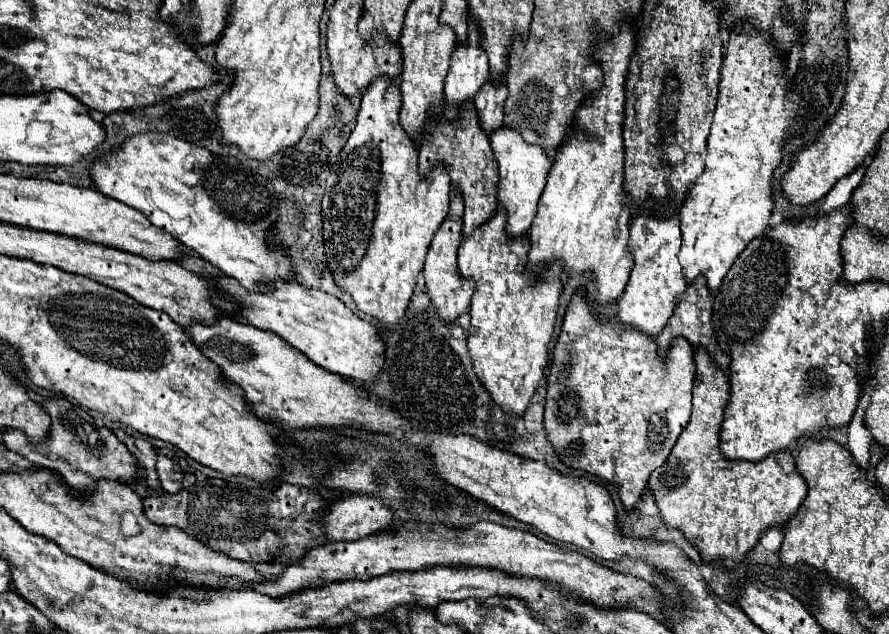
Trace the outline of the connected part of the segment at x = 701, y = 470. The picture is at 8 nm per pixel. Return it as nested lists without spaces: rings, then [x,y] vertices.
[[[698,350],[694,354],[696,360],[696,376],[694,376],[694,388],[692,388],[692,416],[688,426],[682,430],[676,446],[672,448],[668,460],[652,472],[648,480],[648,490],[652,492],[656,506],[660,510],[660,518],[668,528],[676,528],[684,532],[688,542],[696,546],[700,552],[700,558],[708,564],[718,564],[722,570],[736,568],[744,562],[746,554],[756,546],[762,532],[772,526],[786,526],[786,522],[798,512],[800,504],[806,498],[806,482],[796,472],[794,460],[790,468],[784,468],[778,458],[792,458],[790,452],[778,452],[766,456],[762,462],[728,462],[720,456],[718,450],[718,436],[720,436],[720,424],[722,414],[728,404],[728,378]]]

